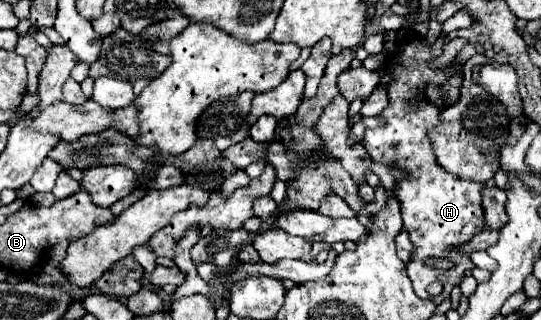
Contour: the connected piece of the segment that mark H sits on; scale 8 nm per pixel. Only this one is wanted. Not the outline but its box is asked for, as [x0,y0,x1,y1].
[363,38,485,304]

